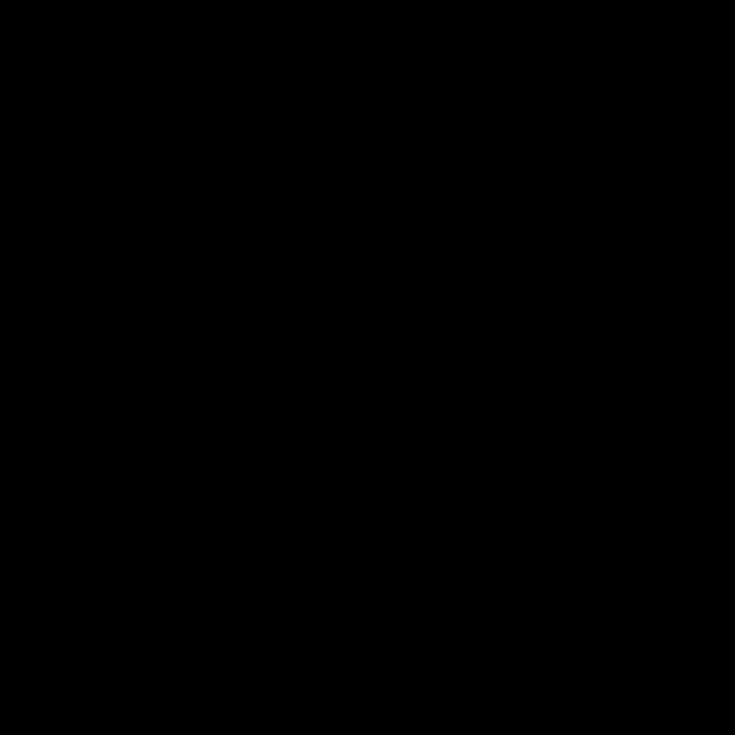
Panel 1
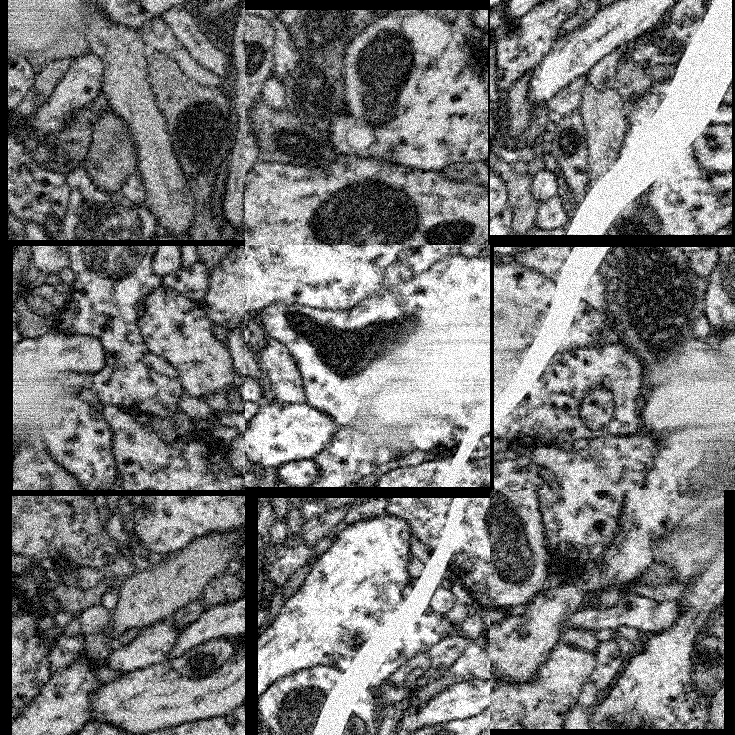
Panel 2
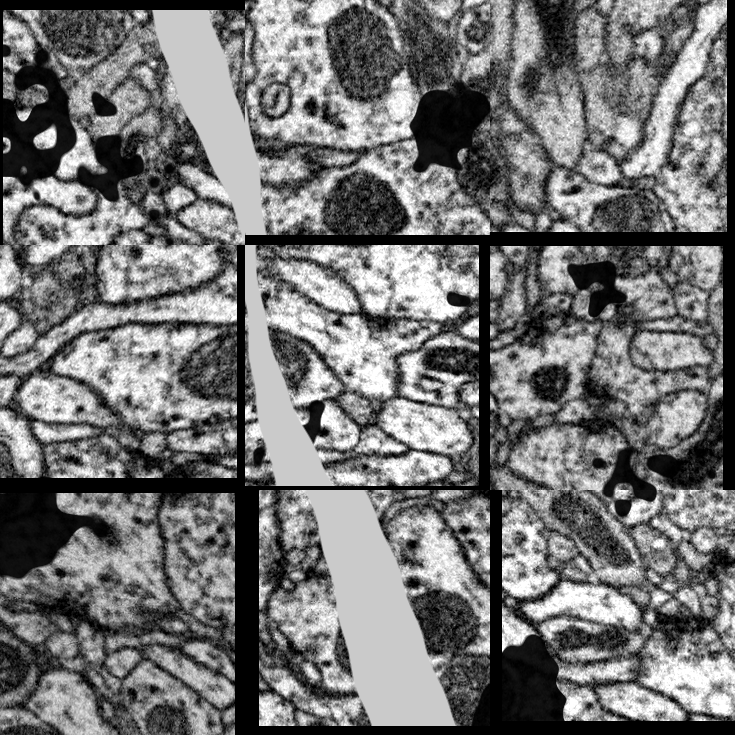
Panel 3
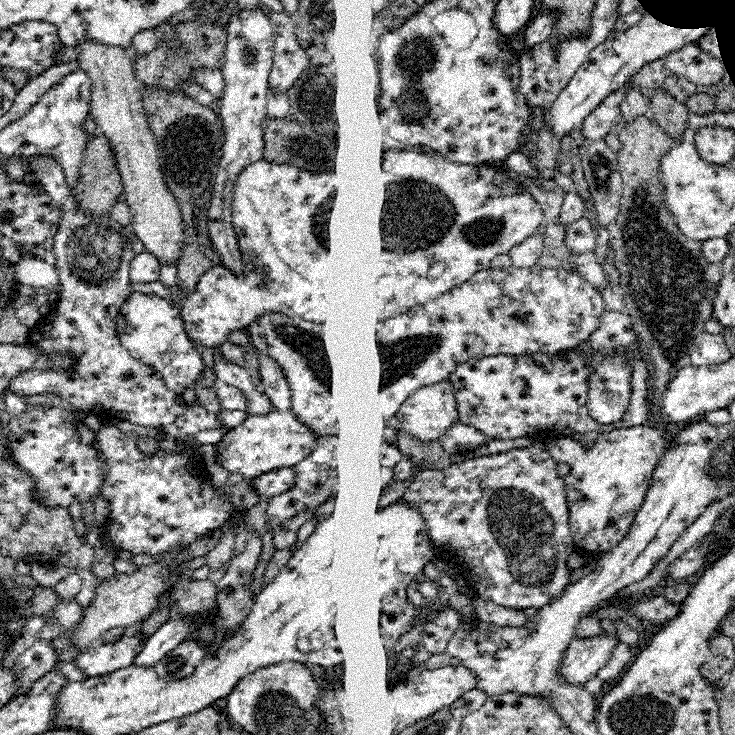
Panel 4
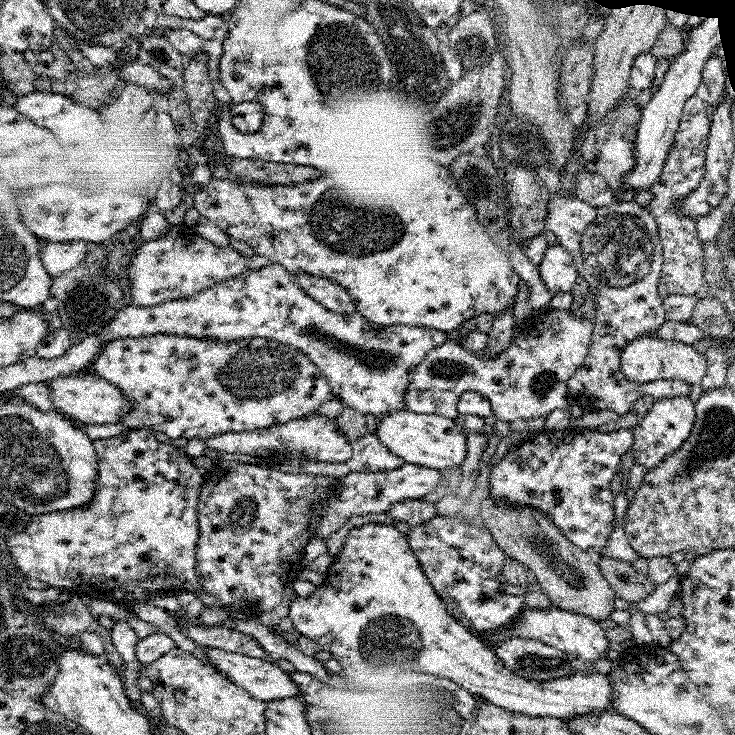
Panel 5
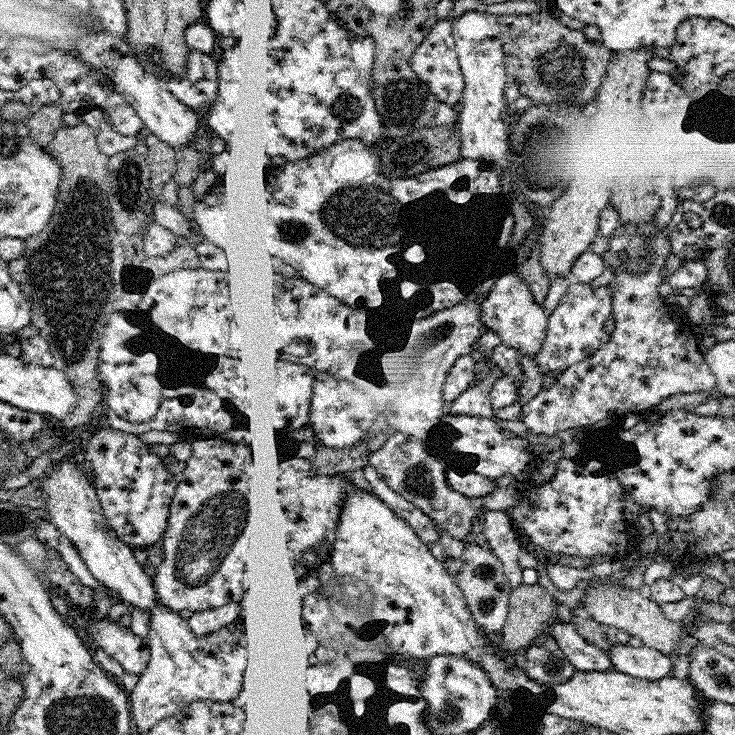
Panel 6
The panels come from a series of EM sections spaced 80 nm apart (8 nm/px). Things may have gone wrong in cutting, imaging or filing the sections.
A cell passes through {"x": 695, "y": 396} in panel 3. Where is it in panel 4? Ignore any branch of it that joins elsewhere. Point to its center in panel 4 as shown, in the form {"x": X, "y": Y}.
{"x": 61, "y": 454}

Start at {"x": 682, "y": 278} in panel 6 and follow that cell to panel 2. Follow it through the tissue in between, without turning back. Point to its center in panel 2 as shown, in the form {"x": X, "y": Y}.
{"x": 46, "y": 256}

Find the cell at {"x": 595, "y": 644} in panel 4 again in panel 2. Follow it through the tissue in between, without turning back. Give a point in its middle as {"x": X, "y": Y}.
{"x": 510, "y": 710}

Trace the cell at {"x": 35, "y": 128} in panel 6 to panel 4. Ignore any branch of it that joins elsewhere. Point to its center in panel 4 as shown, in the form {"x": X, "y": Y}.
{"x": 666, "y": 112}

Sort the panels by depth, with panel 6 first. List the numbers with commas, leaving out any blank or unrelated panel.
6, 4, 2, 5, 3

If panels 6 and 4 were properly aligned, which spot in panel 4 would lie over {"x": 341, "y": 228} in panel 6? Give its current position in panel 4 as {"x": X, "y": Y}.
{"x": 433, "y": 227}

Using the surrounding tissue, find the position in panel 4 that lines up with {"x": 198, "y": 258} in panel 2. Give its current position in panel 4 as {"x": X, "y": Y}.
{"x": 179, "y": 269}

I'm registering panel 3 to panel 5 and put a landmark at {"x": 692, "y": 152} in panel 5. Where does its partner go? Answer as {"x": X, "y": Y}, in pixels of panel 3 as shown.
{"x": 703, "y": 132}

